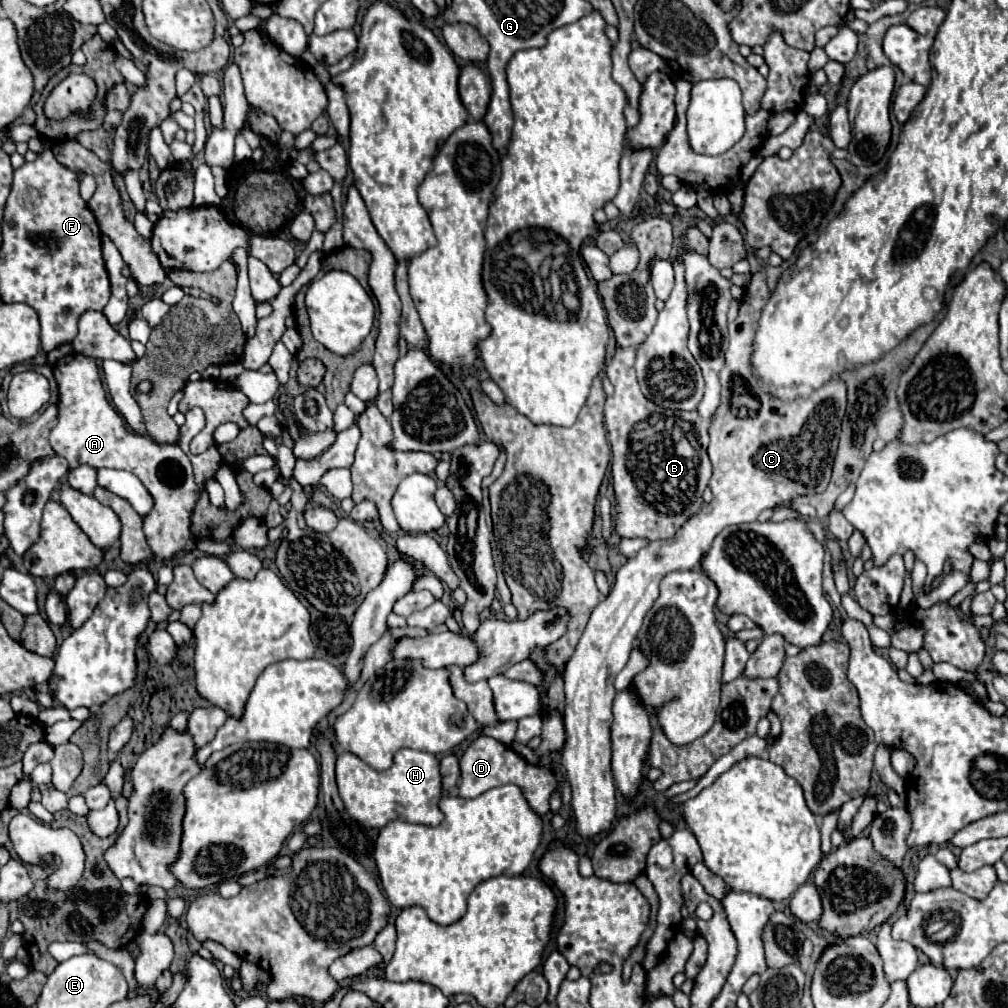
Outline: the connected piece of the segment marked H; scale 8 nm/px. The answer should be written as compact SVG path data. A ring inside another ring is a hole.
M403 747L395 753L393 765L387 771L379 773L365 761L361 761L355 753L341 751L337 755L335 773L337 773L339 795L345 803L347 813L367 829L381 829L395 819L403 819L407 823L433 825L433 827L443 821L443 813L439 811L439 799L441 799L439 761L431 753Z

